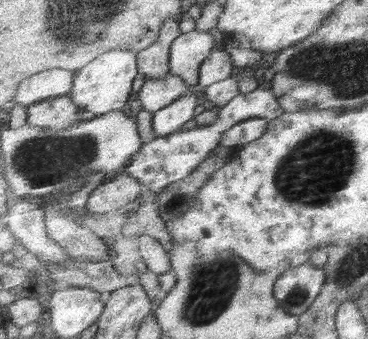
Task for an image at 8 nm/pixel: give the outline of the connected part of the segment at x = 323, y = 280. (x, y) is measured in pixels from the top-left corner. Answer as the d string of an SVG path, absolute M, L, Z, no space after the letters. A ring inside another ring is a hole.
M301 260L281 275L275 295L285 310L300 316L311 309L327 282L328 273L324 269L315 267L310 261Z

